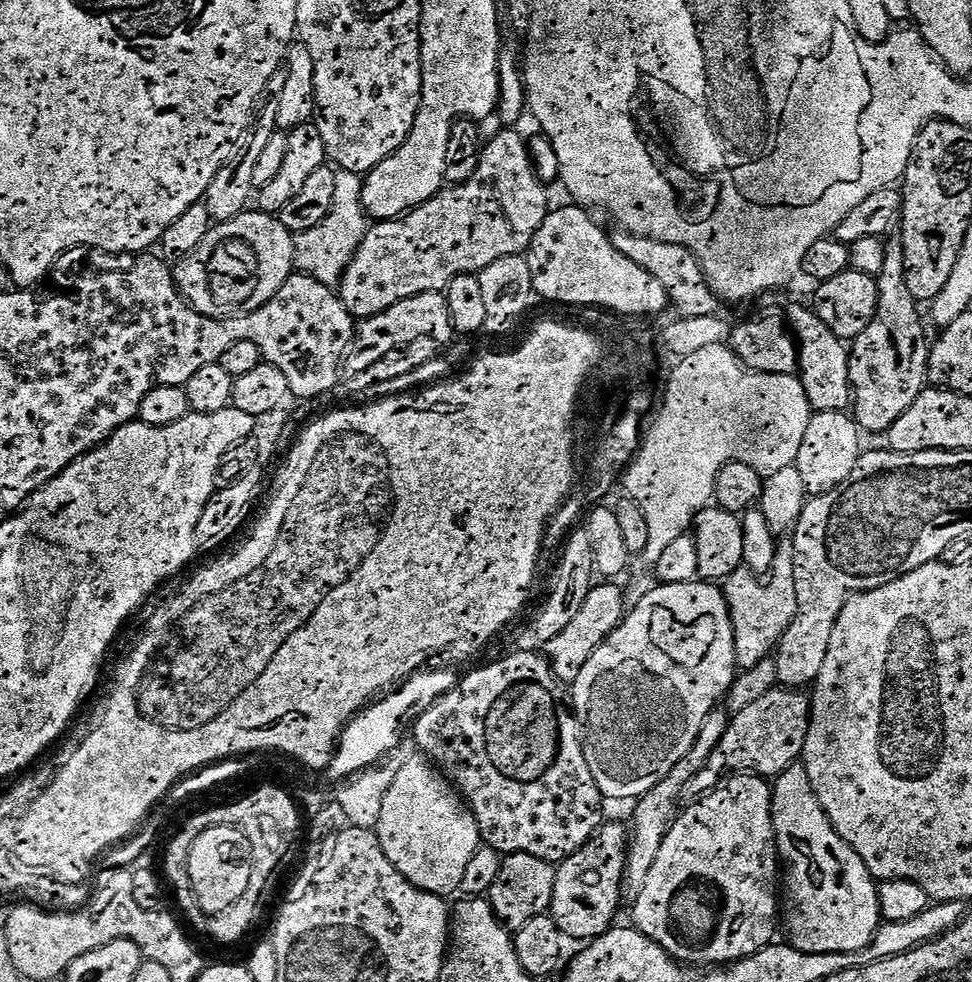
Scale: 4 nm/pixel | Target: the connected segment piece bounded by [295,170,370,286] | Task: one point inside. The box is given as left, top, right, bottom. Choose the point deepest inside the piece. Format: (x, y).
(325, 252)

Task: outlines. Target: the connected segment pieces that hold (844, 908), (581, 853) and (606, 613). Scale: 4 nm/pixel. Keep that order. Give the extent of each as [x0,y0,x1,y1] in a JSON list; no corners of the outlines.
[[772,766,882,954],[550,822,628,942],[547,583,626,682]]

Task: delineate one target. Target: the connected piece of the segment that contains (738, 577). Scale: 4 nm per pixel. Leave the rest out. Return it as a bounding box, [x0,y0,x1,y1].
[730,543,796,669]

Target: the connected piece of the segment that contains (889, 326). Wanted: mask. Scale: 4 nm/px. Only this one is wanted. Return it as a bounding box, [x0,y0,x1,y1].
[850,251,930,433]

